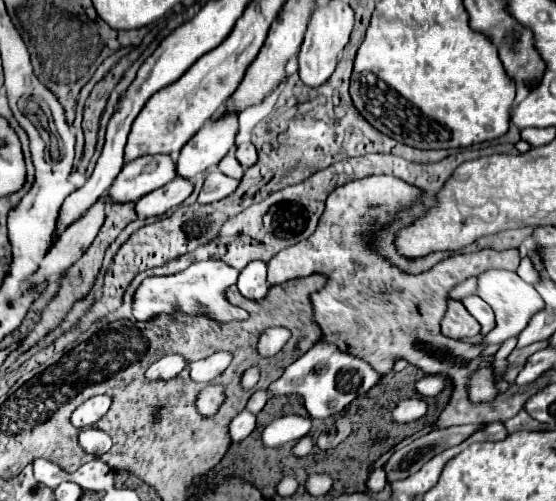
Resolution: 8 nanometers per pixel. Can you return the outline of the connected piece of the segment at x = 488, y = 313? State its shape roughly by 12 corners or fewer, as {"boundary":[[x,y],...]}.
{"boundary":[[466,296],[462,304],[482,326],[482,336],[494,328],[494,312],[478,296]]}

